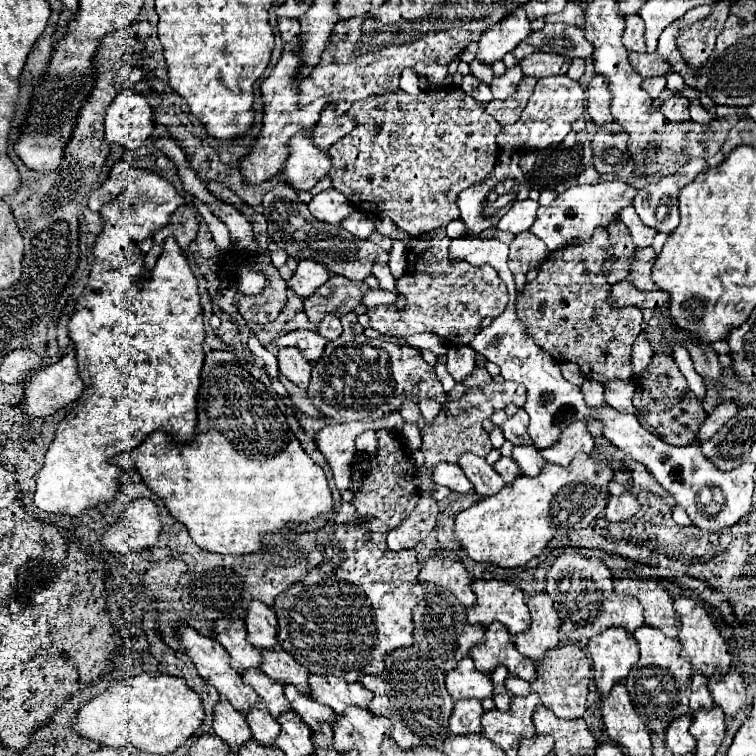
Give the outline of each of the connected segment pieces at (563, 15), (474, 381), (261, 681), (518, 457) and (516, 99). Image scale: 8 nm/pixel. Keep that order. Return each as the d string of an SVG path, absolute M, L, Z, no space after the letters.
M568 2L562 12L548 14L544 16L546 22L564 22L564 24L574 24L574 26L584 26L584 10L576 2Z
M474 368L474 372L462 380L462 384L464 384L466 388L480 386L480 384L484 386L484 384L490 384L490 382L492 382L492 376L486 372L486 368Z
M262 670L242 672L242 680L244 680L244 684L250 684L256 690L256 694L262 698L262 702L268 706L268 710L274 718L286 710L292 710L290 702L286 700L286 696L282 692L282 686L278 682L270 680Z
M514 446L512 450L512 460L518 464L518 472L526 476L536 476L540 474L540 466L544 458L538 454L538 448L532 446Z
M524 76L524 78L520 80L516 92L510 95L510 98L488 102L488 104L486 104L486 112L488 112L490 116L494 116L502 126L514 124L514 122L520 118L522 110L526 108L528 98L532 96L536 82L538 82L536 78Z

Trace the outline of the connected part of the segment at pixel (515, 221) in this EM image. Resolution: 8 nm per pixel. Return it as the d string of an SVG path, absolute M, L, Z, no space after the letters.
M524 200L524 202L516 202L498 222L498 230L508 230L514 234L526 232L532 228L534 220L536 220L536 210L538 210L538 202L534 200Z

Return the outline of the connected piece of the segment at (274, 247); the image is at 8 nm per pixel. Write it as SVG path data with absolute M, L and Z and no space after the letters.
M270 242L268 244L268 250L270 250L270 258L272 258L272 264L276 266L276 268L282 268L284 264L286 264L286 260L288 260L288 256L286 256L286 252L276 244L276 242Z

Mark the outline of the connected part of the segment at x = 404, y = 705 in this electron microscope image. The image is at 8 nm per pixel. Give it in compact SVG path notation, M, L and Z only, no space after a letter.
M414 644L412 648L396 648L396 652L384 656L384 672L380 676L364 676L360 680L374 694L368 708L374 714L382 714L392 720L390 736L400 748L408 750L422 744L442 748L442 742L450 736L448 716L454 700L444 686L444 676L446 672L440 672L434 660Z

